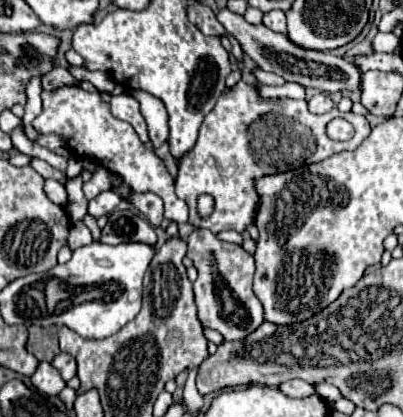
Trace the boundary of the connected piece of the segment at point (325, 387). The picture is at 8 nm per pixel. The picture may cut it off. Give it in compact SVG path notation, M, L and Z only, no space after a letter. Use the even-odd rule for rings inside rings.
M319 383L315 389L317 389L317 395L323 397L323 399L327 399L327 401L337 401L337 399L343 397L341 391L337 387L329 385L329 383Z

